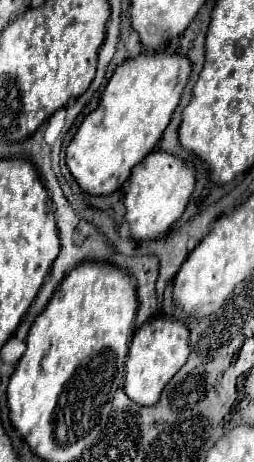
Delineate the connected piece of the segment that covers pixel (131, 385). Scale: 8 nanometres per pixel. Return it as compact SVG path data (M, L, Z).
M153 317L151 321L143 323L131 341L127 363L125 363L125 393L131 401L141 405L155 405L159 401L159 395L163 387L169 383L169 379L183 367L183 363L189 357L189 329L173 317Z

